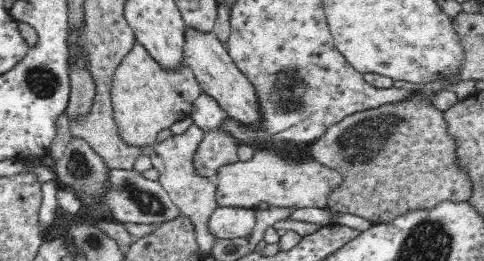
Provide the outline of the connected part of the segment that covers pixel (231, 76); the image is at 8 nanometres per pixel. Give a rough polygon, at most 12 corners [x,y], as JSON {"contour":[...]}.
{"contour":[[186,28],[185,64],[248,129],[265,124],[256,87],[216,33]]}

